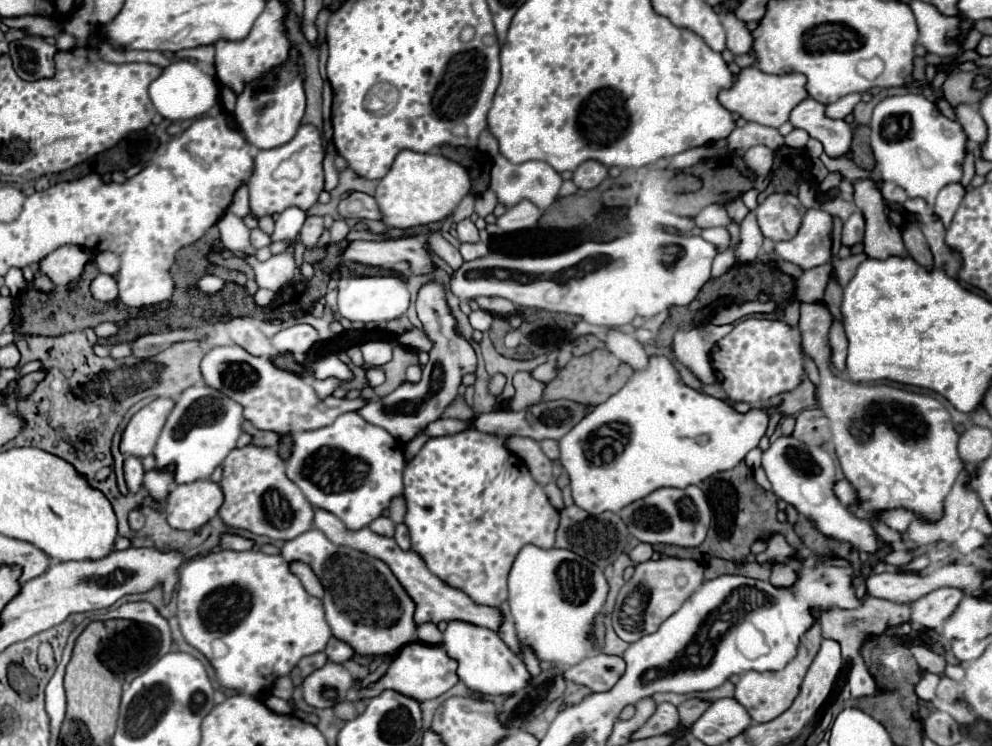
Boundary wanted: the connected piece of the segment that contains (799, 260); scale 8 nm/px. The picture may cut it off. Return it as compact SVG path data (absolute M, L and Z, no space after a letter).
M809 209L803 217L799 233L789 241L775 243L775 253L801 269L823 265L829 261L831 231L833 217L823 209Z

